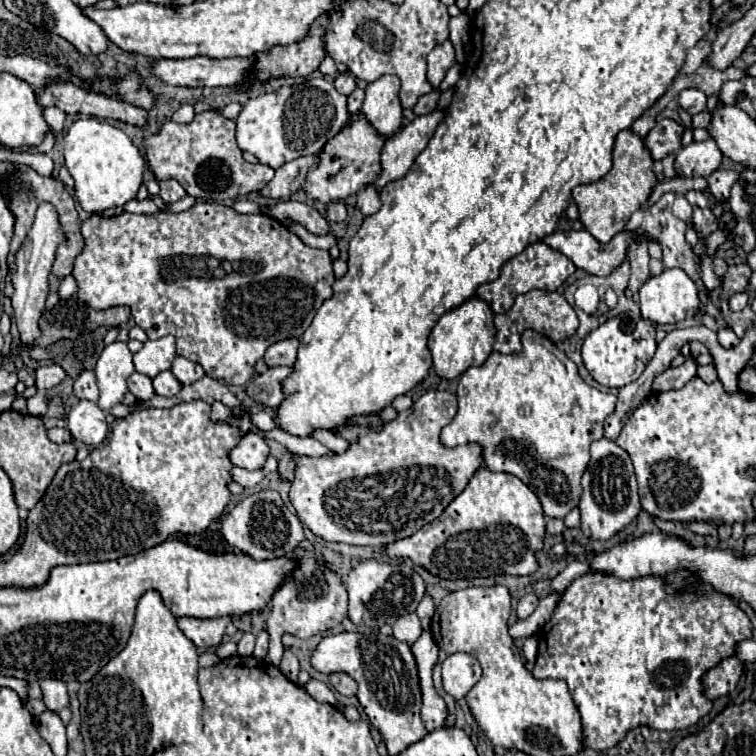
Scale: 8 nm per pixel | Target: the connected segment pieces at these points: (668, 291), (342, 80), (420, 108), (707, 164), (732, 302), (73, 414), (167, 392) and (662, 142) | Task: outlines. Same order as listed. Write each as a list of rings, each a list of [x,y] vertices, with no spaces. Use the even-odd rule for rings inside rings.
[[[671,268],[671,270],[663,270],[659,276],[649,278],[641,286],[639,308],[641,308],[641,314],[643,314],[645,320],[663,326],[663,324],[677,324],[677,322],[683,322],[683,320],[691,320],[699,312],[701,302],[699,302],[699,296],[697,296],[695,282],[683,270]]]
[[[337,74],[337,78],[333,80],[333,84],[345,96],[349,96],[355,90],[355,78],[351,74]]]
[[[433,88],[429,94],[423,94],[419,100],[417,100],[417,104],[415,104],[415,114],[417,116],[425,116],[425,114],[429,114],[429,112],[433,112],[435,108],[437,108],[437,102],[439,102],[439,90],[437,88]]]
[[[709,138],[705,142],[691,142],[675,154],[675,170],[685,178],[709,176],[721,166],[721,150],[715,140]]]
[[[739,292],[739,294],[733,294],[733,296],[729,298],[729,310],[731,310],[731,312],[737,312],[737,310],[743,310],[743,308],[747,306],[747,302],[749,302],[749,296],[747,296],[745,292]]]
[[[79,400],[71,408],[67,416],[67,424],[69,424],[71,436],[77,442],[83,442],[87,446],[101,444],[109,432],[103,410],[91,400]]]
[[[165,370],[153,378],[153,388],[161,396],[175,396],[175,394],[179,394],[179,390],[183,386],[181,386],[181,382],[177,382],[177,378],[173,376],[171,370]]]
[[[663,118],[647,134],[645,144],[653,160],[663,160],[665,156],[675,154],[681,148],[681,136],[683,136],[683,126],[671,118]]]

